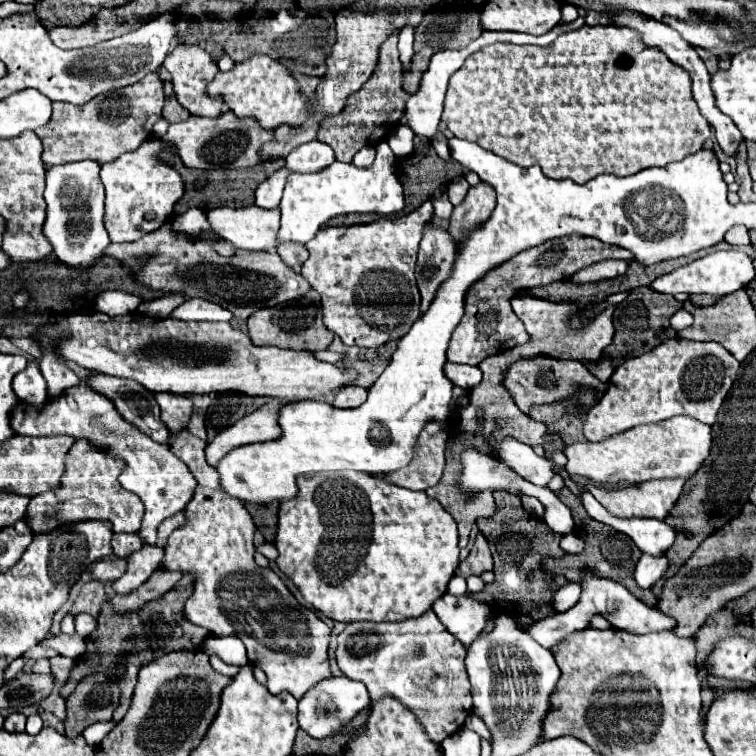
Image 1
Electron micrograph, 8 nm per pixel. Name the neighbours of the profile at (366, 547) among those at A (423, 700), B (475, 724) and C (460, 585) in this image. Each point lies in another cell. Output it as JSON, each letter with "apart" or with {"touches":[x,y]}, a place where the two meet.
{"A":{"touches":[391,621]},"B":"apart","C":{"touches":[448,582]}}

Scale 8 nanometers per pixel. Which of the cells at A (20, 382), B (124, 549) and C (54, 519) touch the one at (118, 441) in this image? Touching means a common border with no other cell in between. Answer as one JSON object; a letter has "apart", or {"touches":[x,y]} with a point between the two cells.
{"A":{"touches":[33,405]},"B":{"touches":[140,538]},"C":{"touches":[118,476]}}

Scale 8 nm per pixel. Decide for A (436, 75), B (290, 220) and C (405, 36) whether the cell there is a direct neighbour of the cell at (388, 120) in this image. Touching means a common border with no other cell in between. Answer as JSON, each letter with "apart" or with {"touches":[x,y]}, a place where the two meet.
{"A":{"touches":[403,109]},"B":{"touches":[343,161]},"C":{"touches":[399,52]}}

